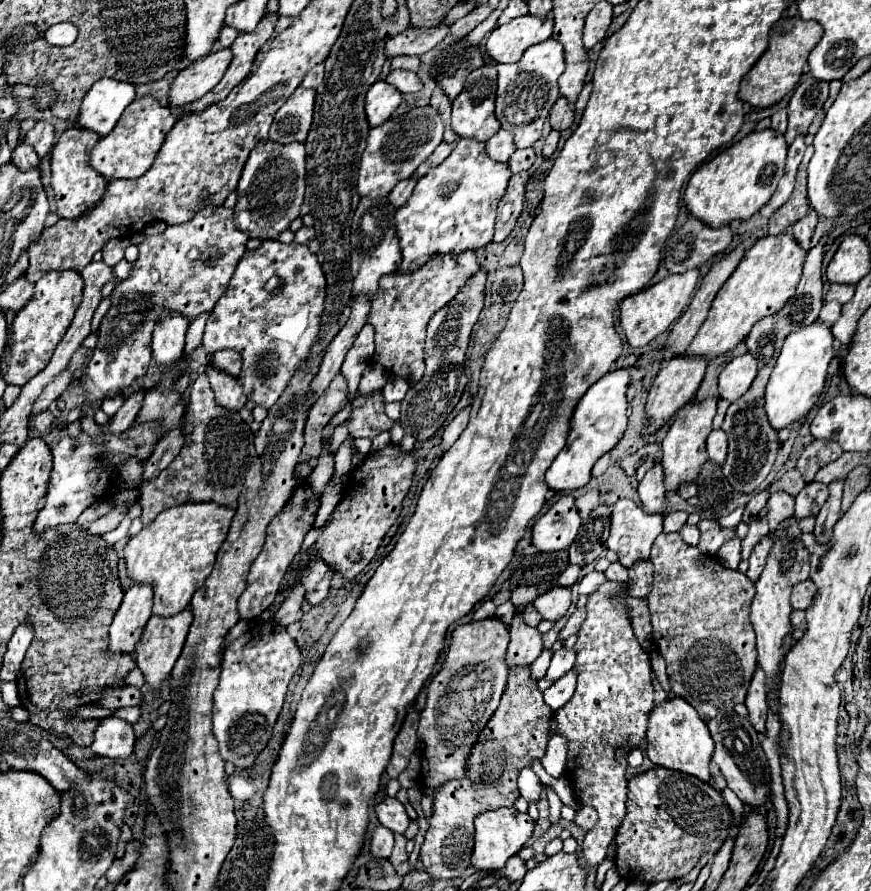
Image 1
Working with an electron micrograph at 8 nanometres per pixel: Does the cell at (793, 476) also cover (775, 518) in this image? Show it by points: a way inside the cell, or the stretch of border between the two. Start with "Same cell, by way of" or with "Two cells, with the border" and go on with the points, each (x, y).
Two cells, with the border (769, 496), (772, 496), (774, 493), (777, 493), (778, 491), (785, 491), (786, 493), (788, 493), (788, 495), (792, 495), (792, 497), (795, 498)

